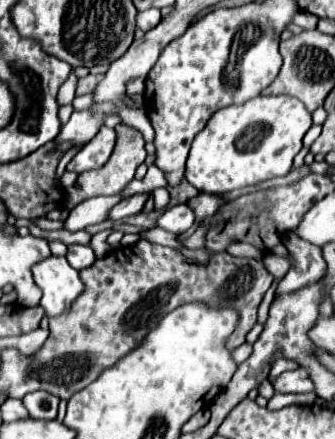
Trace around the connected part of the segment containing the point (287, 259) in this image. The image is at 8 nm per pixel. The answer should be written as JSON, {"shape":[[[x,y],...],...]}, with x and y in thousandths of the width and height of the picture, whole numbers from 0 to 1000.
{"shape":[[[800,579],[800,583],[788,583],[782,588],[782,597],[788,597],[788,606],[818,624],[818,633],[848,633],[848,624],[866,615],[866,606],[872,606],[872,583],[860,579],[860,583],[824,583],[824,579]]]}

